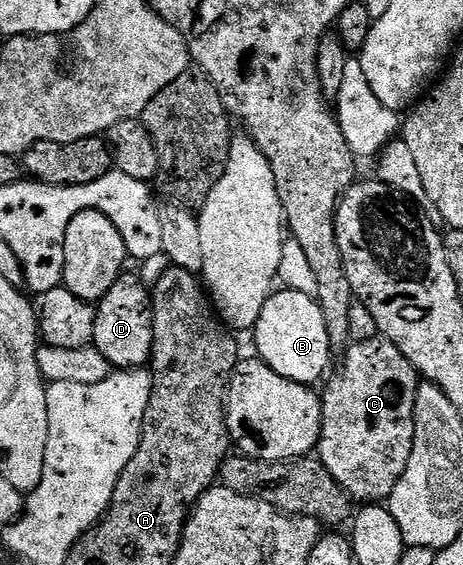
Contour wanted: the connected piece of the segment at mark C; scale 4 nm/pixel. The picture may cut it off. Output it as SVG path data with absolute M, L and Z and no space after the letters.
M382 335L371 341L354 342L347 351L343 366L330 374L331 382L321 393L323 430L317 460L337 479L352 502L383 503L390 498L401 475L405 475L409 463L421 378L413 363Z

